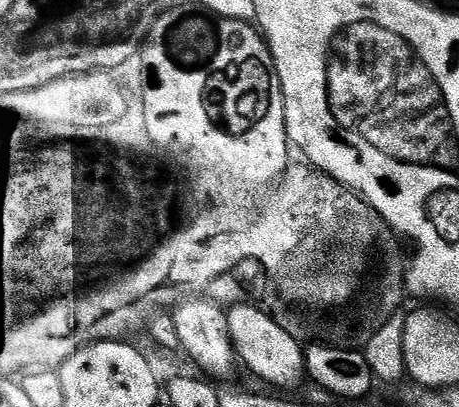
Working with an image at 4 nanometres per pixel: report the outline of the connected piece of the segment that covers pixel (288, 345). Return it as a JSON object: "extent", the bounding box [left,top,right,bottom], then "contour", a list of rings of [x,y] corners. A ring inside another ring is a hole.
{"extent":[227,305,305,386],"contour":[[[235,305],[227,311],[227,324],[231,343],[235,347],[238,362],[243,363],[259,379],[269,386],[295,385],[305,379],[305,351],[301,343],[285,333],[262,306]]]}

